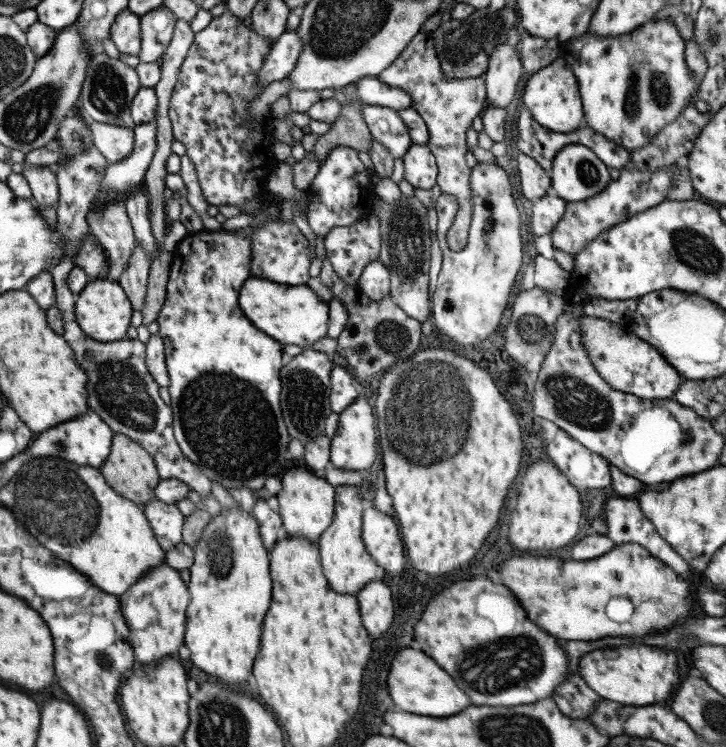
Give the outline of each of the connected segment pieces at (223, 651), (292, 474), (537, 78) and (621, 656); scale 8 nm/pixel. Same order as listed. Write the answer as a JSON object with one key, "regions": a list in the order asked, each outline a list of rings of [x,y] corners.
{"regions":[[[[239,507],[234,509],[221,508],[219,515],[214,516],[204,527],[195,543],[192,546],[192,566],[189,570],[189,582],[186,585],[186,589],[189,593],[189,602],[185,611],[185,626],[184,626],[184,646],[189,649],[189,659],[192,663],[203,670],[205,674],[209,676],[215,676],[217,680],[225,682],[225,684],[239,684],[243,680],[247,680],[249,676],[249,670],[251,670],[251,664],[253,664],[253,658],[257,654],[257,648],[259,648],[259,636],[261,636],[261,620],[267,612],[267,606],[269,606],[269,594],[272,590],[272,582],[270,579],[268,569],[268,551],[263,546],[256,518],[251,511],[244,511]]],[[[305,467],[286,470],[280,478],[280,491],[273,500],[282,520],[283,533],[316,543],[321,532],[329,526],[334,513],[333,487],[321,474],[315,474]]],[[[555,57],[525,82],[521,94],[523,108],[527,109],[537,124],[548,131],[567,133],[583,125],[582,104],[573,71],[564,58]]],[[[617,646],[587,652],[579,660],[579,676],[589,688],[605,700],[619,704],[645,706],[671,696],[677,684],[677,660],[671,652],[661,652],[647,646]]]]}

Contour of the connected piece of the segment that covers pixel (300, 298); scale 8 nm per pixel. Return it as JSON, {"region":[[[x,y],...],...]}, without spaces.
{"region":[[[249,277],[238,290],[237,306],[249,318],[255,328],[271,336],[281,345],[296,344],[307,349],[326,336],[328,321],[328,304],[319,299],[305,285],[281,285],[270,280]]]}

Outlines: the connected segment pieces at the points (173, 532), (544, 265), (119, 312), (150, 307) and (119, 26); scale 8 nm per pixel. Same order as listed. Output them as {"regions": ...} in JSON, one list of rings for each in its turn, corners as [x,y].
{"regions":[[[[155,498],[141,507],[159,546],[164,551],[174,547],[181,540],[185,516],[174,504],[165,504]]],[[[540,255],[533,262],[534,286],[561,296],[563,288],[572,280],[572,273],[562,269],[558,257],[547,259]]],[[[103,277],[89,281],[74,298],[74,317],[79,328],[89,338],[99,341],[100,343],[125,339],[125,331],[129,328],[131,313],[132,309],[123,289],[116,282],[111,282]]],[[[162,251],[150,262],[148,281],[141,313],[141,324],[148,325],[157,318],[166,295],[166,282],[172,256]]],[[[127,7],[115,16],[109,36],[118,52],[135,56],[140,52],[139,17]]]]}

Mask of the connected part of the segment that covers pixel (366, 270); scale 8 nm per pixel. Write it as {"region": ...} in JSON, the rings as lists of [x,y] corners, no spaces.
{"region":[[[377,259],[366,264],[357,280],[360,291],[371,302],[379,302],[390,291],[388,270]]]}

